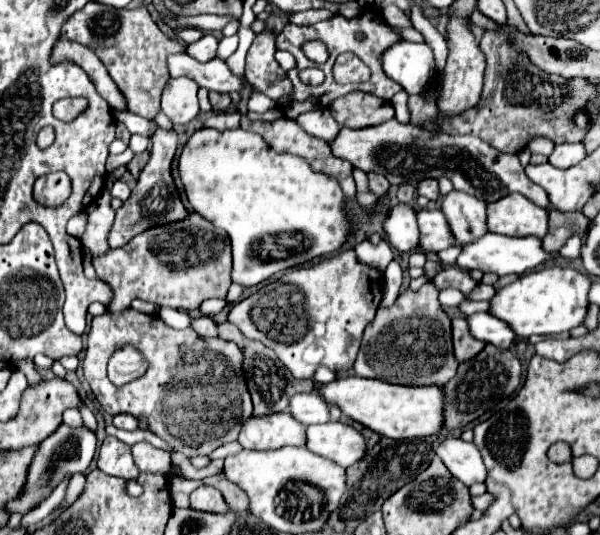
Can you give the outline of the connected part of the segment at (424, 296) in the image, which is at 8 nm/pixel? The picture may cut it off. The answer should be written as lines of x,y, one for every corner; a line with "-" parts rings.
426,282
418,292
402,292
394,306
380,308
364,330
362,346
354,362
354,374
378,378
400,386
442,386
456,374
458,362
452,350
452,324
438,302
438,288

